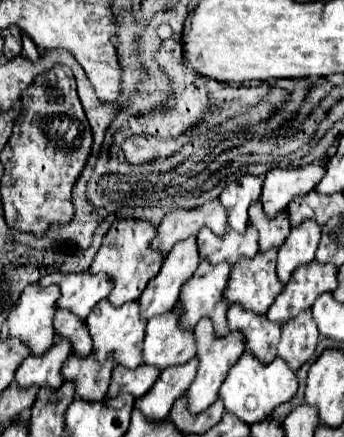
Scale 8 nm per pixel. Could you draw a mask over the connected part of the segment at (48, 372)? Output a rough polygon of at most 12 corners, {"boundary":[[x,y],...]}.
{"boundary":[[56,341],[44,357],[26,357],[16,371],[20,387],[64,383],[60,373],[68,341]]}

